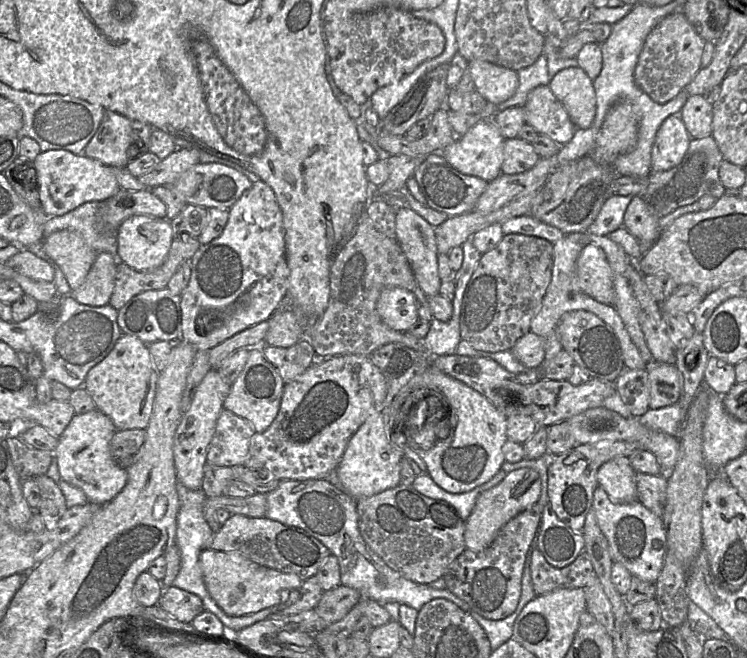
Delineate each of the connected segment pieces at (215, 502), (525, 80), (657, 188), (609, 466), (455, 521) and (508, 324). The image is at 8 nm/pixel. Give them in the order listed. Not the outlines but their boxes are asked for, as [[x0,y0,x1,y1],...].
[[203,493,267,533],[497,53,551,111],[642,136,725,218],[597,456,637,503],[356,484,466,584],[460,234,554,351]]

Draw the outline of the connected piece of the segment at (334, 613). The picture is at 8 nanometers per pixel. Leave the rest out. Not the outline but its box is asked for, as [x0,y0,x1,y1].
[315,585,361,625]

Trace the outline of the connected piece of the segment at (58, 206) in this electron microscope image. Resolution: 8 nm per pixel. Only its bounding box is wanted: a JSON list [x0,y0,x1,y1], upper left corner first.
[33,150,119,217]

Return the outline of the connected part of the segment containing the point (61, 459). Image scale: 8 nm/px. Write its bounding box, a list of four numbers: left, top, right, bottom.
[53,409,127,504]

